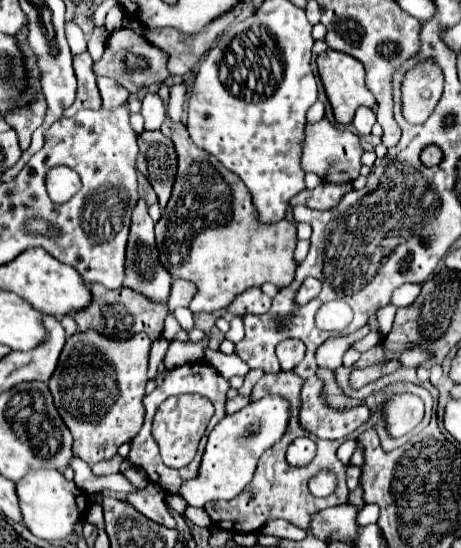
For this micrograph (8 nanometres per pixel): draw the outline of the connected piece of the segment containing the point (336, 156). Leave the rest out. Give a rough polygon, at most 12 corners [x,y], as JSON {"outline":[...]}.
{"outline":[[327,118],[307,124],[305,172],[353,182],[363,148]]}

